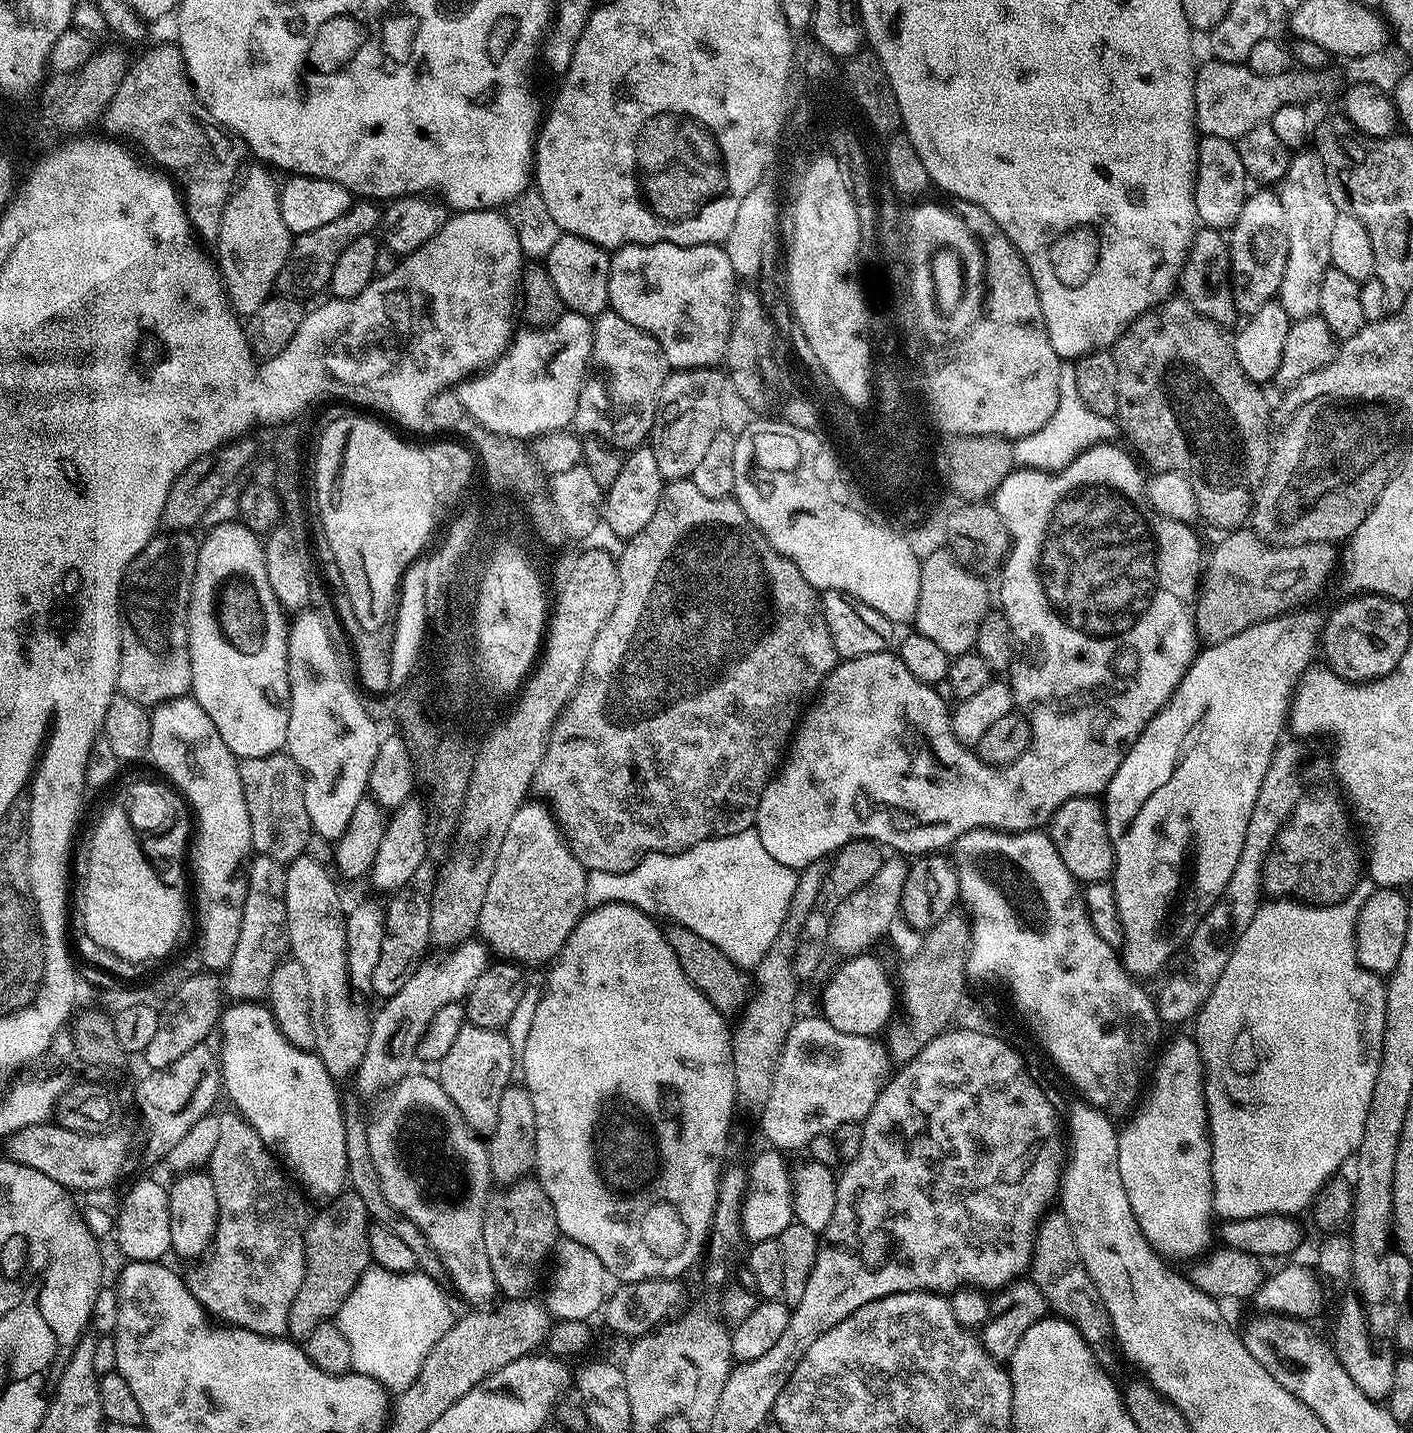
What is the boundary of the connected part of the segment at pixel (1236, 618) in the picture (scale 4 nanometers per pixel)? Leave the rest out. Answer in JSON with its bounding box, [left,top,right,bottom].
[1196,530,1338,646]

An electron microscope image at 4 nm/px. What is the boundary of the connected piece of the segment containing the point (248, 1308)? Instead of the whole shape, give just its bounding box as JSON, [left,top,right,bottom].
[186,1110,310,1338]

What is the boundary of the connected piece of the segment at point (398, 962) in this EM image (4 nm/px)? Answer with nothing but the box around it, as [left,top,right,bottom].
[372,886,432,998]

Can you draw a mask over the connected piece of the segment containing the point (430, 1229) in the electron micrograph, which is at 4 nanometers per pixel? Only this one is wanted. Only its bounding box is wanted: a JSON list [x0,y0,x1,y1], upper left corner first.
[368,1075,498,1306]

